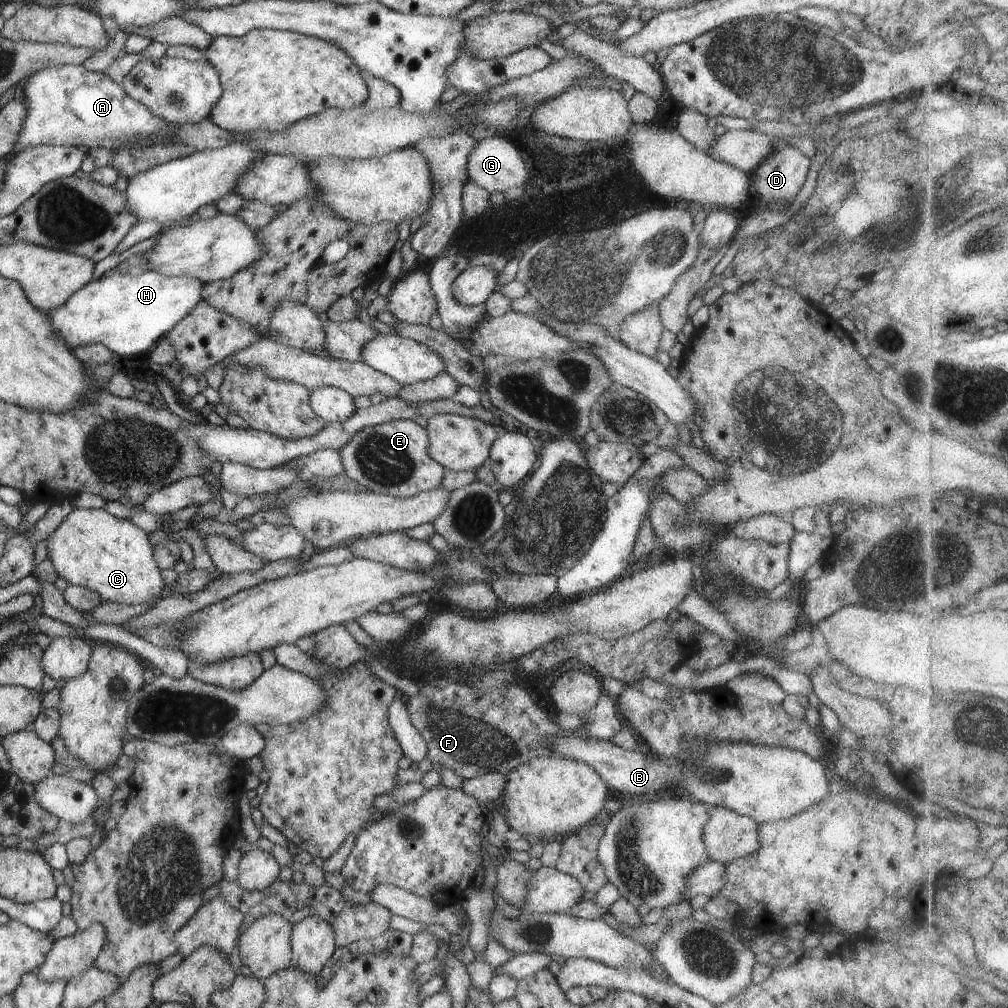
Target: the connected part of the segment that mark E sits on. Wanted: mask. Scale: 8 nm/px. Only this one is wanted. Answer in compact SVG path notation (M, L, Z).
M394 419L359 430L339 449L345 474L366 491L391 497L413 497L441 486L446 472L427 451L427 430L415 421Z

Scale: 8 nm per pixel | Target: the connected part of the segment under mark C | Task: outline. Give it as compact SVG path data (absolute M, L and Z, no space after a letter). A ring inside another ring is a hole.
M76 507L46 539L47 556L58 573L59 582L90 589L104 603L145 603L164 588L147 532L130 519L114 517L104 508Z

